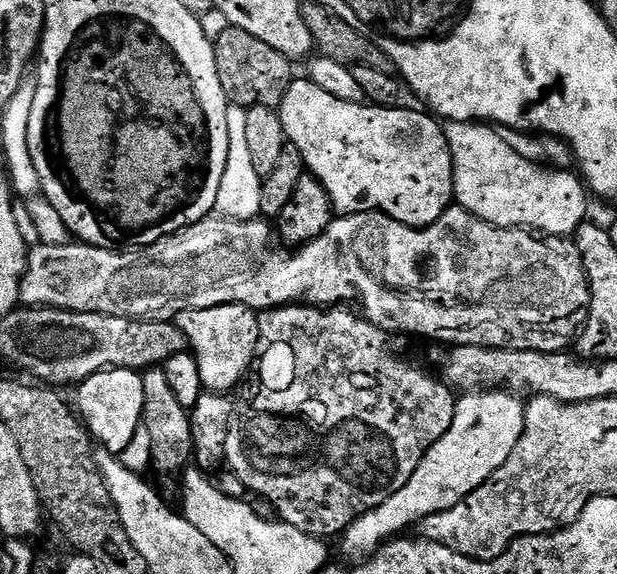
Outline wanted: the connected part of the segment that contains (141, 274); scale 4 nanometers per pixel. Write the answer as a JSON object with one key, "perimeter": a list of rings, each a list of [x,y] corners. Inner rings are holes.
{"perimeter":[[[451,205],[446,208],[437,221],[431,227],[417,228],[404,225],[392,217],[388,217],[379,211],[365,211],[359,215],[347,215],[335,218],[333,223],[320,237],[316,237],[311,243],[301,244],[289,255],[277,242],[275,232],[266,223],[267,220],[257,217],[250,220],[234,220],[223,218],[214,213],[210,218],[202,219],[196,225],[188,229],[169,235],[166,239],[156,241],[152,245],[141,249],[111,249],[109,247],[92,247],[81,241],[65,243],[63,247],[52,245],[48,241],[43,242],[42,247],[31,246],[28,251],[26,275],[22,278],[21,302],[26,307],[59,307],[65,311],[83,311],[84,313],[100,313],[112,317],[124,317],[125,319],[143,319],[144,321],[160,321],[169,323],[177,320],[180,313],[192,309],[212,309],[223,307],[226,303],[242,303],[245,307],[252,307],[261,313],[269,311],[271,307],[284,307],[294,305],[301,301],[306,305],[354,305],[360,308],[361,314],[369,323],[375,323],[380,330],[387,333],[399,331],[402,335],[419,335],[422,339],[435,339],[442,345],[463,347],[464,345],[476,345],[477,347],[491,347],[492,349],[512,349],[513,351],[544,351],[547,353],[562,353],[566,347],[577,340],[582,326],[586,324],[586,318],[590,312],[590,286],[588,277],[584,273],[584,261],[580,261],[580,253],[574,242],[566,237],[539,237],[525,229],[513,227],[493,227],[475,215],[467,213],[463,207]]]}

